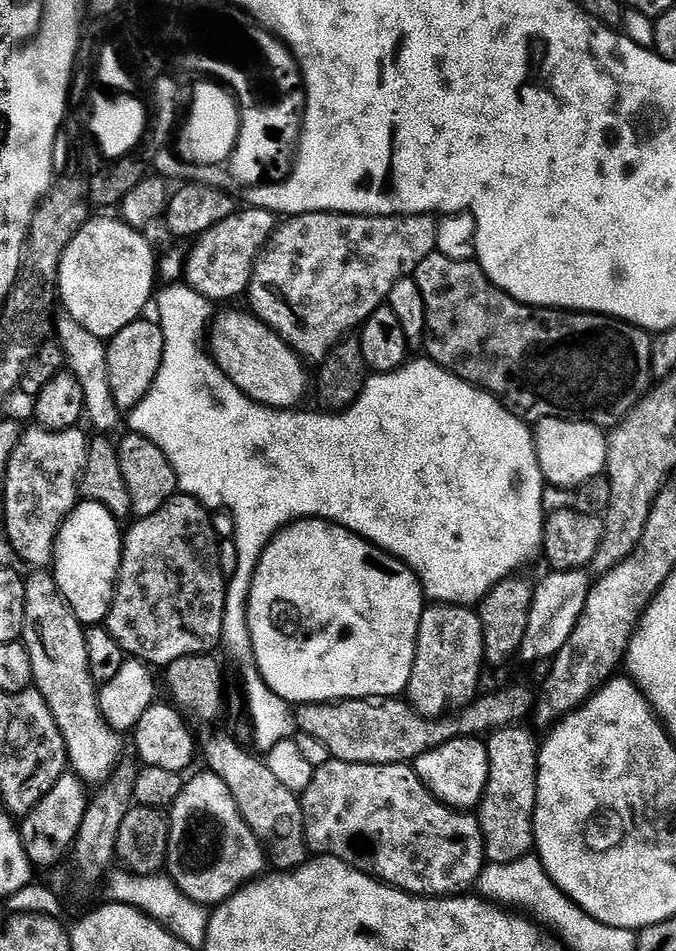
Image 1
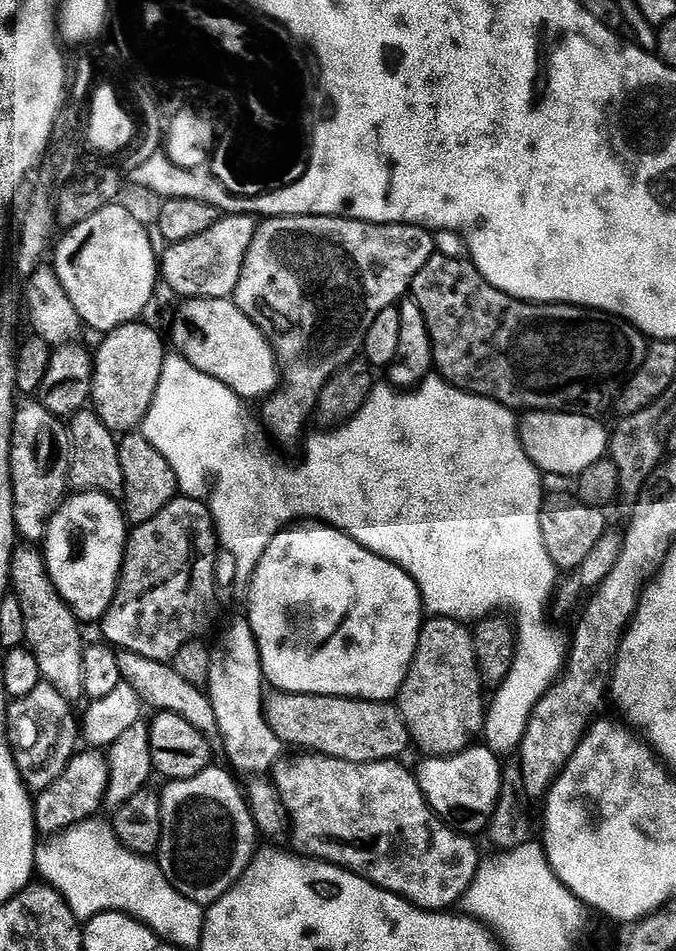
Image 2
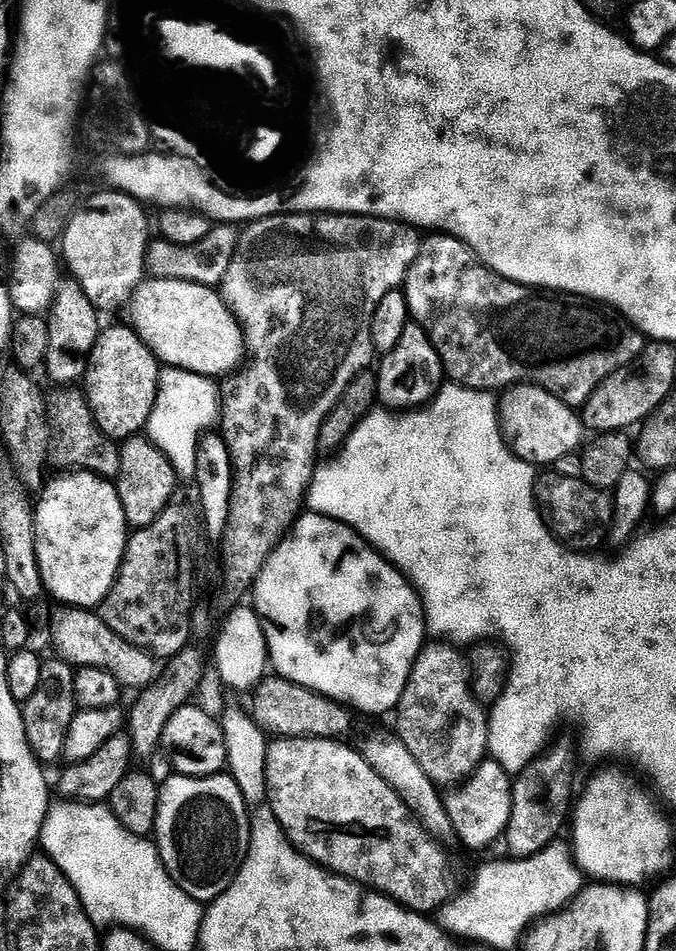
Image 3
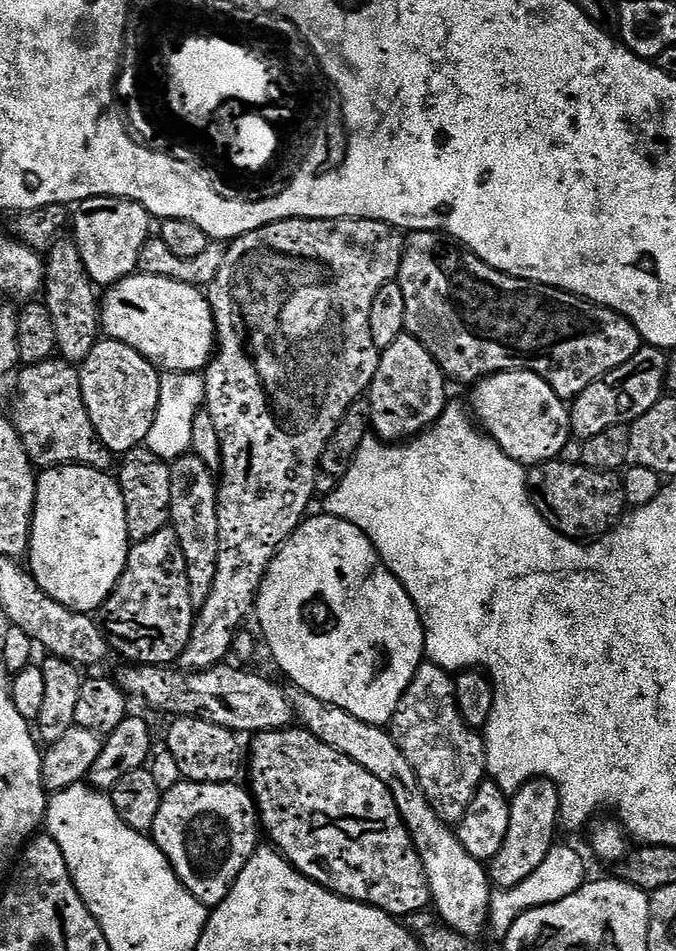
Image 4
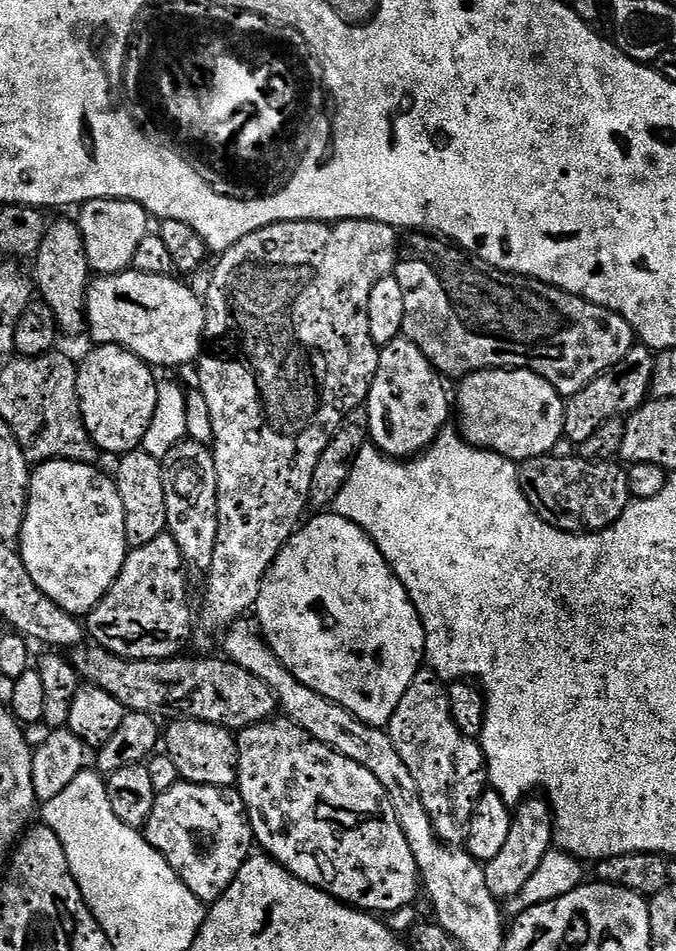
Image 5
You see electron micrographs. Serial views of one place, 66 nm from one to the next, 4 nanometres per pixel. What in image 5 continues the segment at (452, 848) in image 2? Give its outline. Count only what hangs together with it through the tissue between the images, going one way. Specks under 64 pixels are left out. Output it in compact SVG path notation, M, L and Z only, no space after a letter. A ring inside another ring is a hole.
M273 718L265 720L262 724L252 724L249 728L239 729L236 736L236 745L240 755L240 774L238 777L239 799L244 802L244 810L248 813L248 822L252 825L252 835L255 843L260 844L265 853L273 860L307 884L313 884L321 892L328 893L329 896L341 901L353 908L358 908L373 914L384 914L380 912L400 912L407 904L412 904L416 900L416 887L419 889L422 884L420 871L416 868L414 854L410 850L410 842L406 842L406 834L402 834L402 826L398 822L398 814L390 802L387 790L378 782L366 766L354 762L350 758L343 756L341 752L336 752L330 746L318 742L306 730L302 730L298 725L293 724L287 718Z

